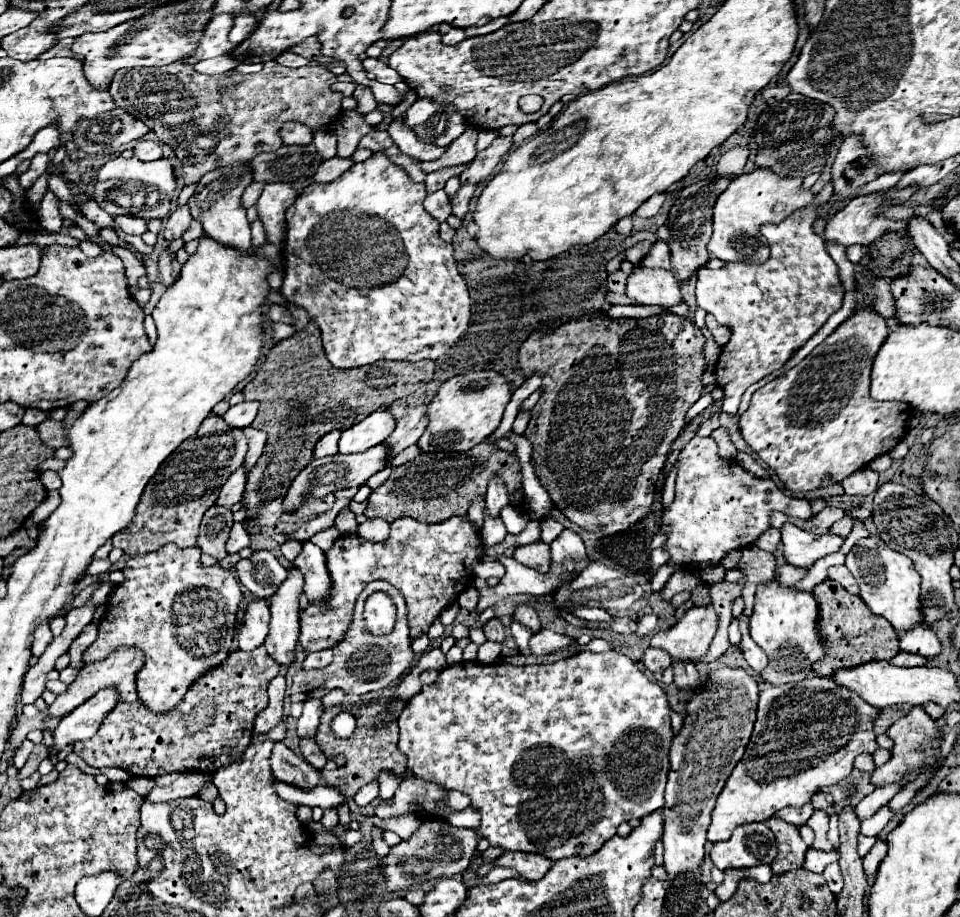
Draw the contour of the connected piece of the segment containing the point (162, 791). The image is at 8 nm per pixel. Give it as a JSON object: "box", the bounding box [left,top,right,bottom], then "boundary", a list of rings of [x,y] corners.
{"box":[143,772,209,802],"boundary":[[[183,772],[171,786],[163,786],[163,788],[155,786],[143,798],[147,802],[161,802],[161,800],[177,800],[177,798],[185,798],[185,796],[197,796],[207,780],[209,780],[209,776],[205,778],[205,774],[199,774],[199,772],[197,774]]]}

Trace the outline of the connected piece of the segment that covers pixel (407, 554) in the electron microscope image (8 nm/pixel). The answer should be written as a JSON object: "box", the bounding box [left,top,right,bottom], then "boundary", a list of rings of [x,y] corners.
{"box":[299,518,483,652],"boundary":[[[397,518],[391,522],[391,536],[387,542],[375,544],[359,538],[357,534],[339,536],[325,556],[333,580],[333,592],[329,606],[307,606],[301,614],[299,642],[307,652],[331,648],[343,638],[351,622],[355,600],[371,580],[387,580],[401,590],[407,602],[411,638],[427,632],[441,610],[455,602],[457,594],[473,582],[475,576],[471,572],[471,564],[483,556],[483,544],[467,518],[451,518],[439,524],[421,524],[411,518]]]}

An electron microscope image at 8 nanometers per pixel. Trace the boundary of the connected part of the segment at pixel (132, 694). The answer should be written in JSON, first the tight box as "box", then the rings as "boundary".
{"box":[47,650,143,718],"boundary":[[[115,650],[111,656],[107,656],[103,662],[95,662],[91,666],[85,666],[79,670],[77,678],[67,686],[67,692],[57,696],[57,700],[47,708],[49,716],[55,718],[63,718],[65,714],[69,714],[71,710],[75,710],[79,704],[83,704],[85,700],[89,700],[93,694],[97,694],[99,690],[105,688],[113,688],[119,690],[119,702],[135,702],[137,700],[137,692],[135,692],[135,674],[139,670],[139,666],[143,666],[143,652],[141,650]]]}

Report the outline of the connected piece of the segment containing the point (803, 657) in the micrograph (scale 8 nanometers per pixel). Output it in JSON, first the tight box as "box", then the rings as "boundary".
{"box":[749,578,825,686],"boundary":[[[779,578],[757,586],[755,610],[751,616],[749,632],[751,638],[769,656],[769,666],[761,672],[763,680],[779,686],[785,682],[799,682],[813,674],[811,664],[825,656],[825,640],[819,634],[817,614],[817,600],[813,598],[813,592],[783,586]]]}

